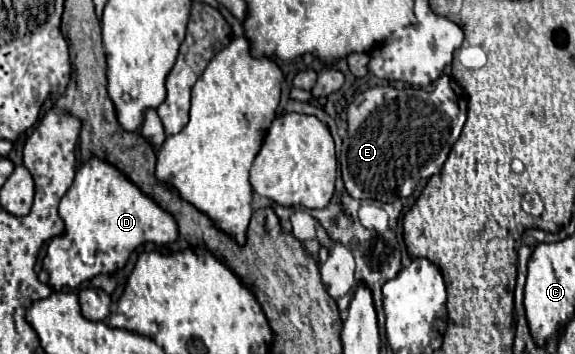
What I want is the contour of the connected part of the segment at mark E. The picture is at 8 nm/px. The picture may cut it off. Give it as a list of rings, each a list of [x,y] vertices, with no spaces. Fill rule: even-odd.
[[[441,75],[433,91],[395,89],[393,85],[367,89],[347,109],[349,129],[339,157],[347,193],[353,199],[375,199],[381,203],[389,203],[399,197],[409,197],[421,179],[429,179],[431,175],[441,171],[451,147],[459,139],[465,119],[467,119],[467,95],[449,75]]]

